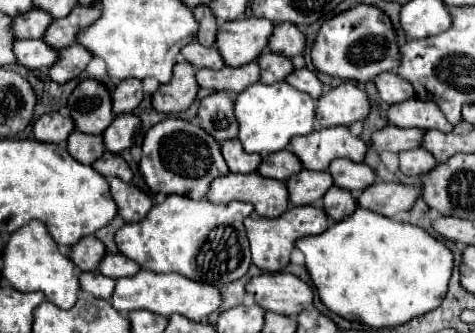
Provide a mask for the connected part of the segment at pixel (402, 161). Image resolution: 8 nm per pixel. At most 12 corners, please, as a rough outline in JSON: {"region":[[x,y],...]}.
{"region":[[423,147],[399,153],[403,175],[423,175],[435,159]]}

